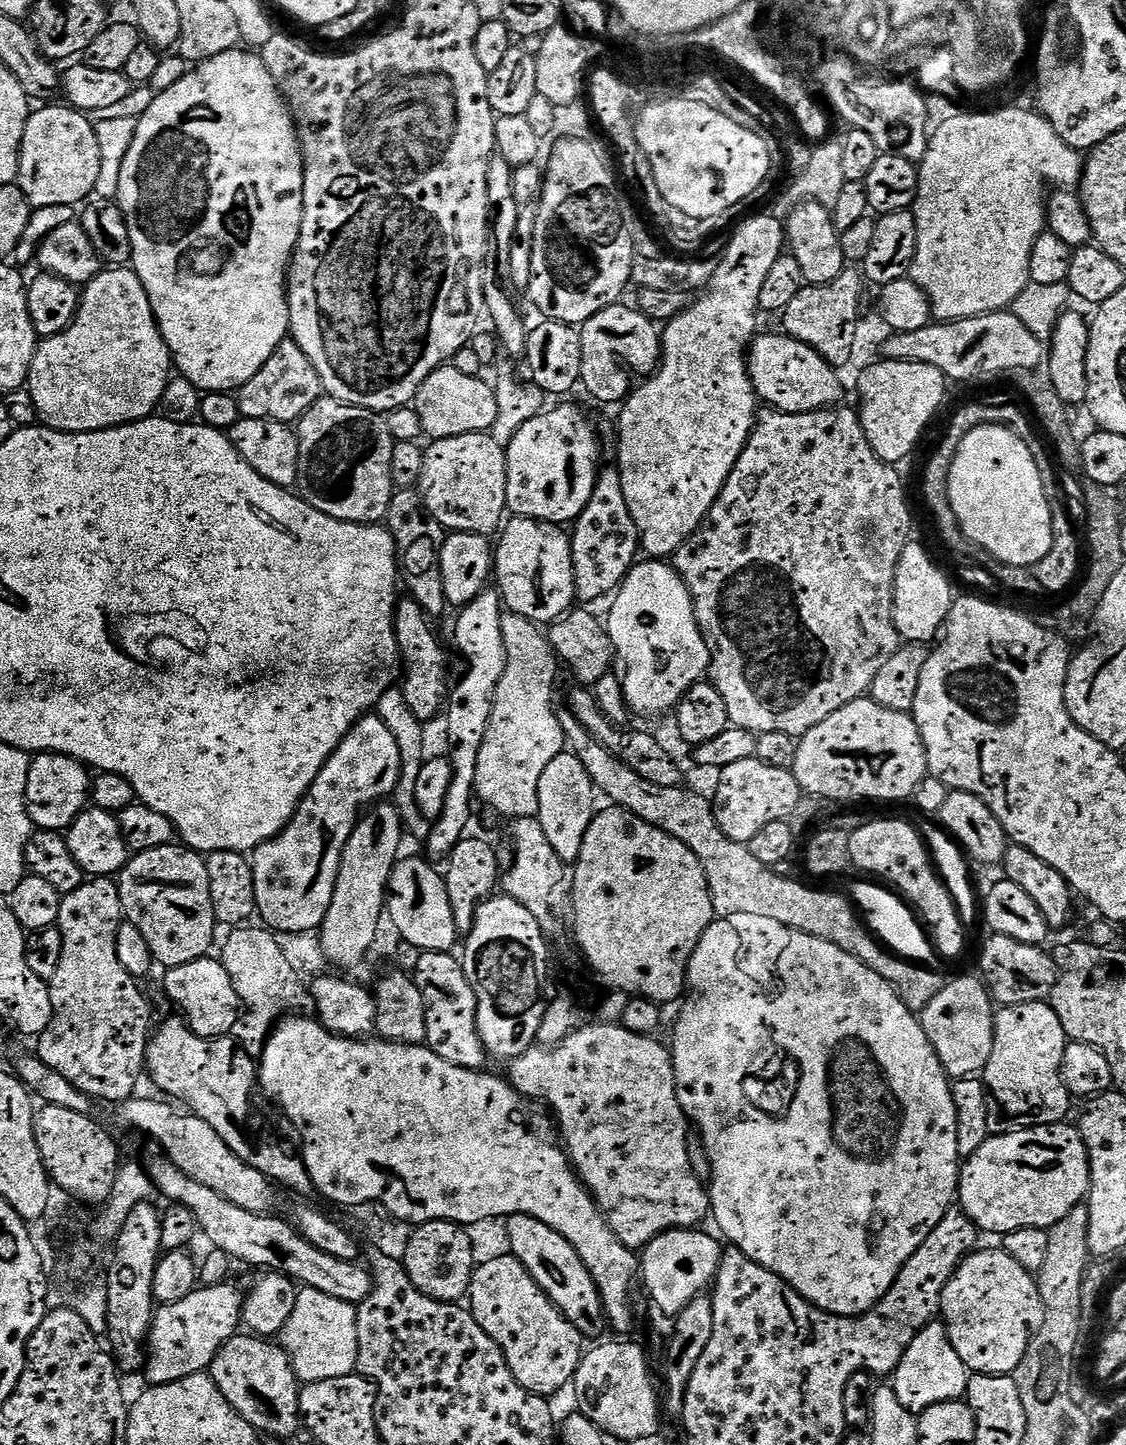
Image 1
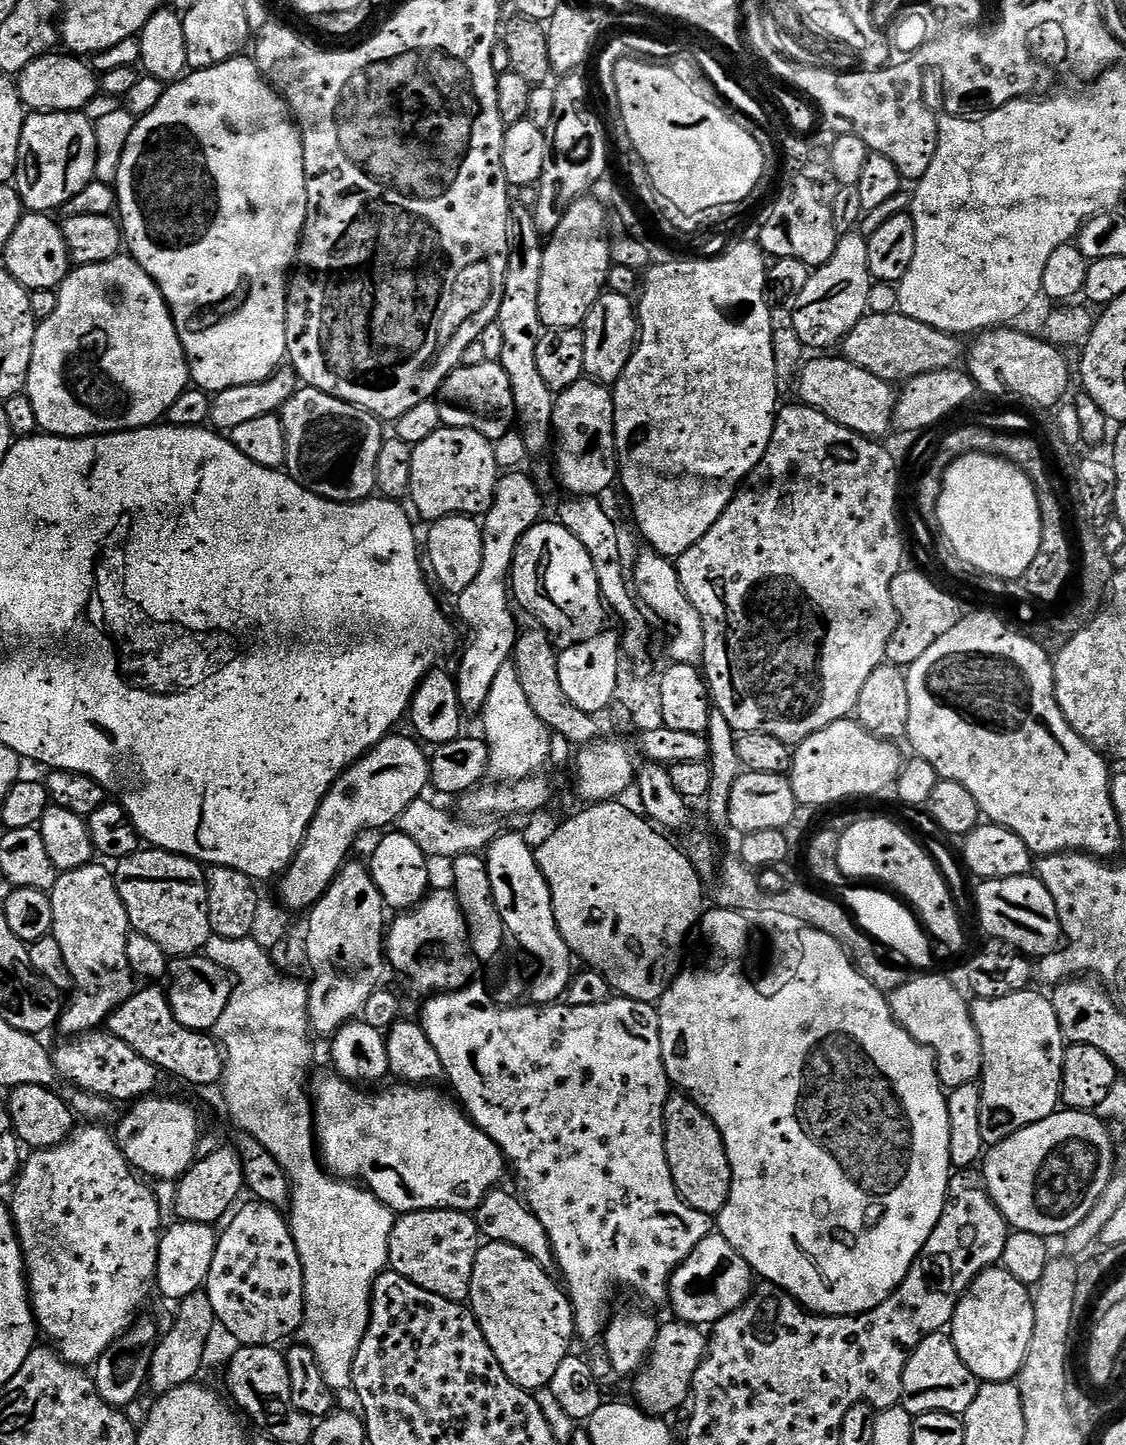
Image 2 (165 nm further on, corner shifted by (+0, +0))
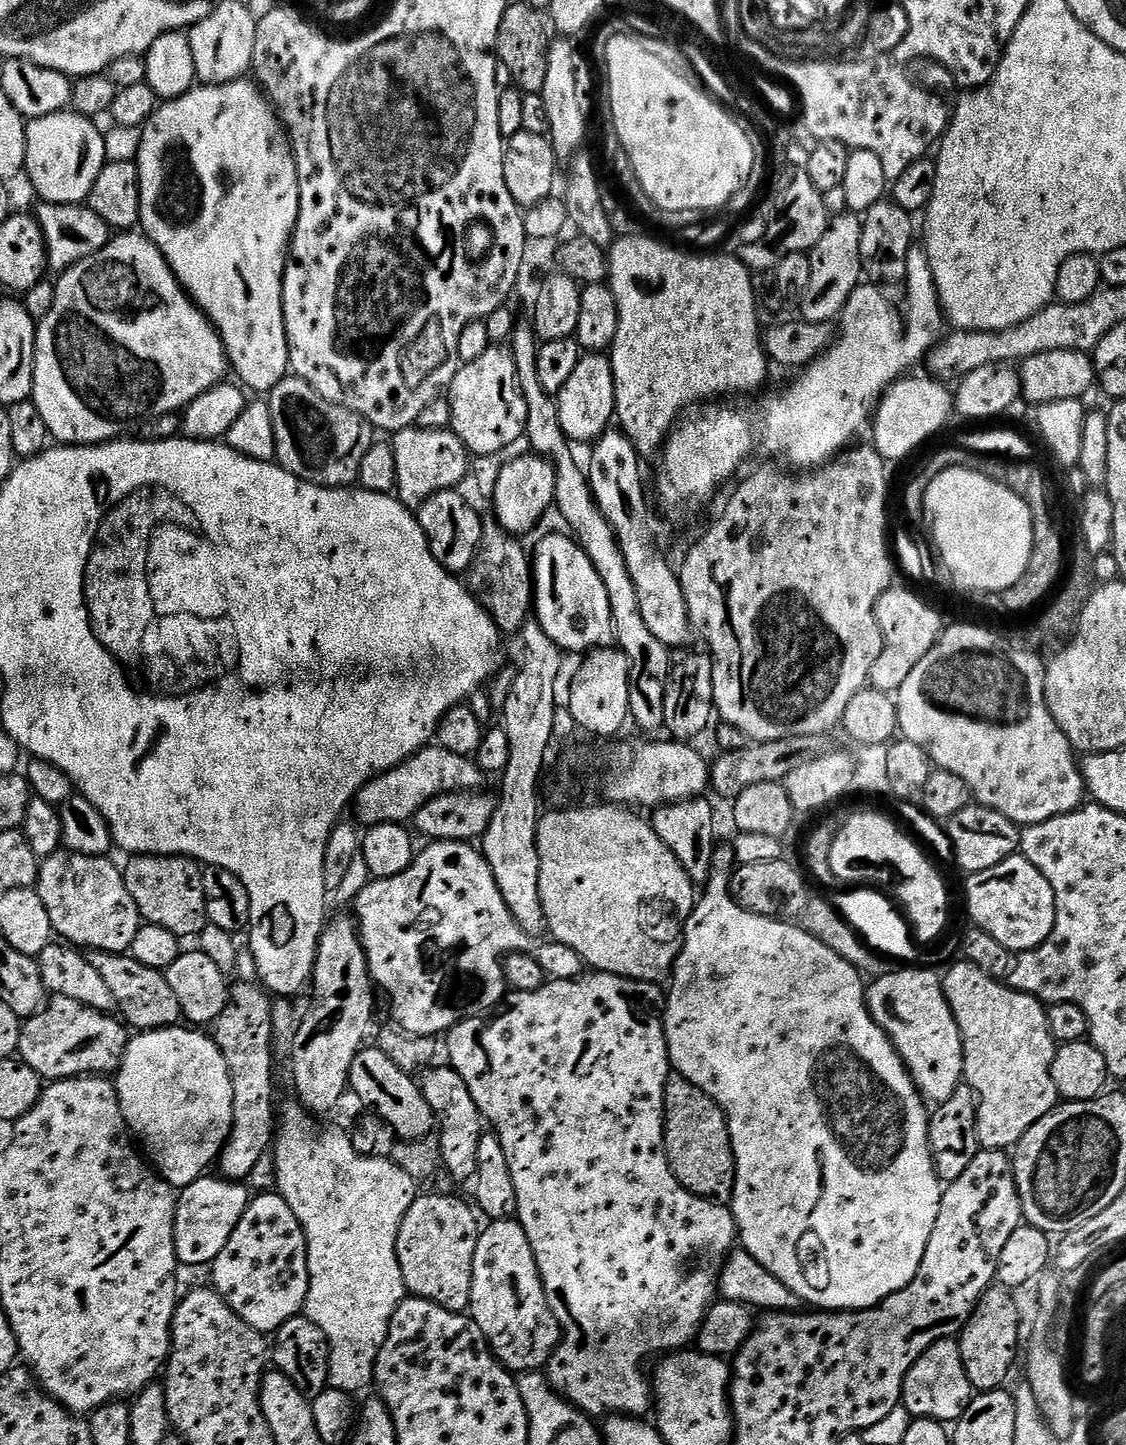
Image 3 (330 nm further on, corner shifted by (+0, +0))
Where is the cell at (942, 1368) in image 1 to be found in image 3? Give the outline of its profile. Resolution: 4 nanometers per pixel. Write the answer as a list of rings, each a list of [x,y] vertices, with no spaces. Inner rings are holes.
[[[955,1339],[934,1342],[914,1362],[904,1379],[902,1406],[913,1418],[955,1422],[972,1401],[974,1389],[962,1362],[960,1345]]]

